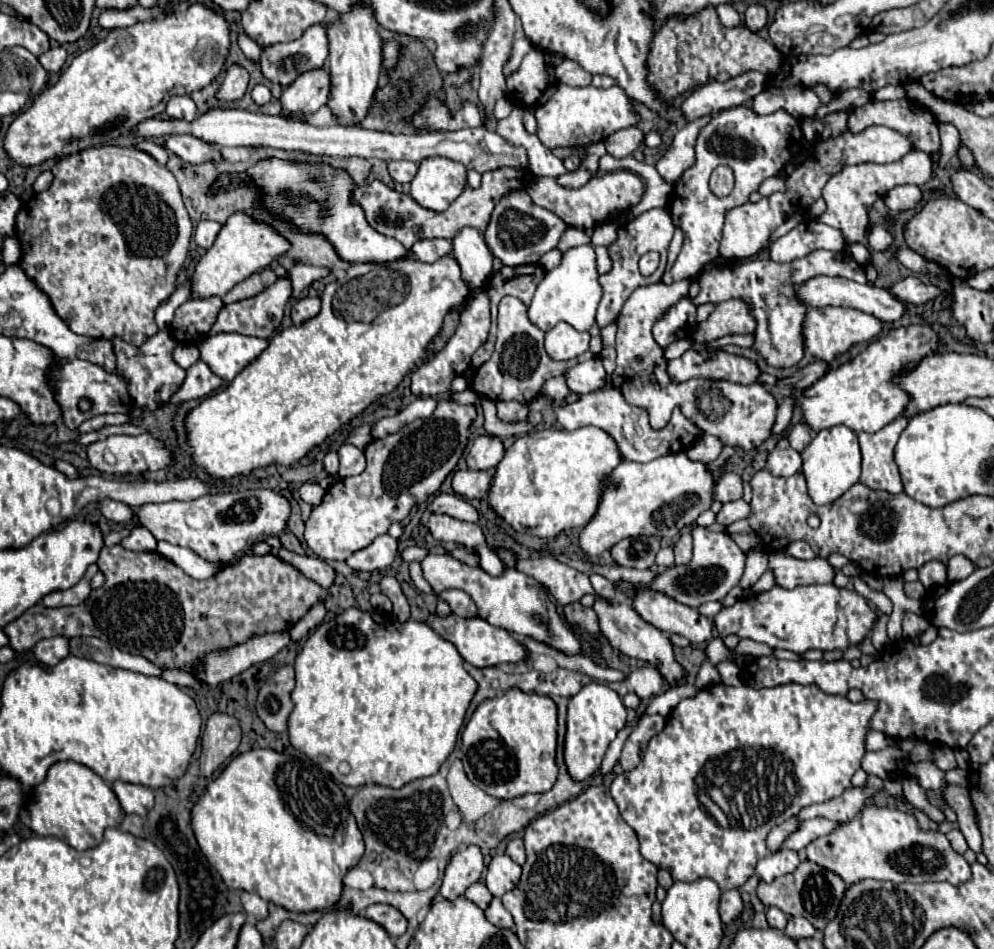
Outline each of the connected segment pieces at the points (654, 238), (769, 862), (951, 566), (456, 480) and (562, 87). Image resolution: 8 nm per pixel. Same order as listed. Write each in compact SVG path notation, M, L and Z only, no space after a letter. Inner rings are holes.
M652 208L652 210L644 212L644 214L640 214L638 218L634 218L632 222L626 222L624 226L618 228L616 240L608 246L612 268L610 268L610 272L598 276L598 282L602 282L602 298L600 298L600 306L598 306L598 312L596 312L596 324L598 324L600 330L616 320L616 316L622 310L622 304L628 300L628 296L638 286L660 282L672 234L674 234L674 224L670 220L670 214L664 208ZM652 250L660 254L660 266L652 276L642 276L640 270L638 270L638 260L640 260L642 254L652 252Z
M778 850L772 854L766 854L766 858L762 858L756 866L756 876L762 882L772 882L778 876L790 874L796 870L796 866L800 864L800 858L794 850Z
M958 554L948 560L948 582L962 580L962 578L970 576L974 570L976 570L974 562L970 562L968 558L962 558L962 554Z
M458 470L452 476L452 490L454 494L466 498L466 500L482 500L490 488L492 482L492 472L494 470Z
M554 82L538 100L536 110L536 136L546 148L584 148L594 142L606 140L610 134L628 128L638 122L638 114L632 112L630 98L620 86L612 88L574 88L562 82Z

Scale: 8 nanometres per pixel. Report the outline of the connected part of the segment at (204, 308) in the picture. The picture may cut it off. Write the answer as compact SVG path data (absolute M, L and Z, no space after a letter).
M216 296L204 300L188 300L182 306L178 306L172 326L186 326L188 336L206 336L222 306L222 300Z

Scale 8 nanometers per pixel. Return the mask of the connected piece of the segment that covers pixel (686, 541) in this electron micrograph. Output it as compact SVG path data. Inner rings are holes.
M690 532L680 534L680 538L674 542L674 558L678 564L688 564L692 558L692 536Z

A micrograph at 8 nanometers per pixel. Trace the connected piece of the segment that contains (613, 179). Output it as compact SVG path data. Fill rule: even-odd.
M616 170L616 172L606 172L602 176L592 176L582 188L576 190L558 186L554 178L538 176L534 178L534 182L526 186L526 192L530 194L534 204L552 210L554 214L564 218L570 226L580 230L594 230L598 224L604 224L608 220L608 212L630 210L632 206L636 206L644 194L644 184L636 174L628 170Z

